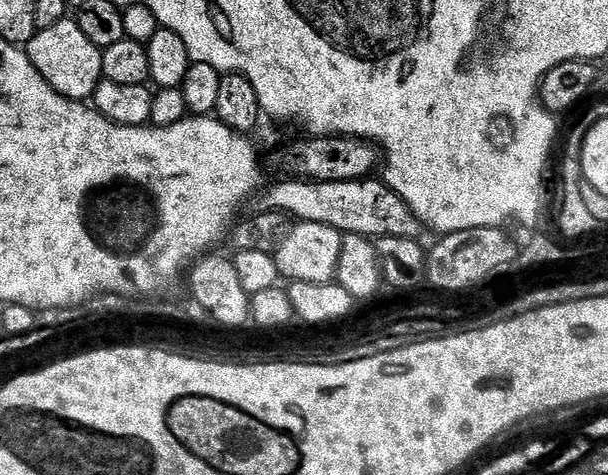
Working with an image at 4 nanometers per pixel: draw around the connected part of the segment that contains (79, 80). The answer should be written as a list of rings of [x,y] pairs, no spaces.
[[[64,19],[53,26],[39,29],[32,41],[25,46],[27,57],[40,73],[62,97],[70,97],[72,101],[86,102],[94,98],[95,89],[103,76],[103,50],[96,47],[81,31],[78,20]]]

